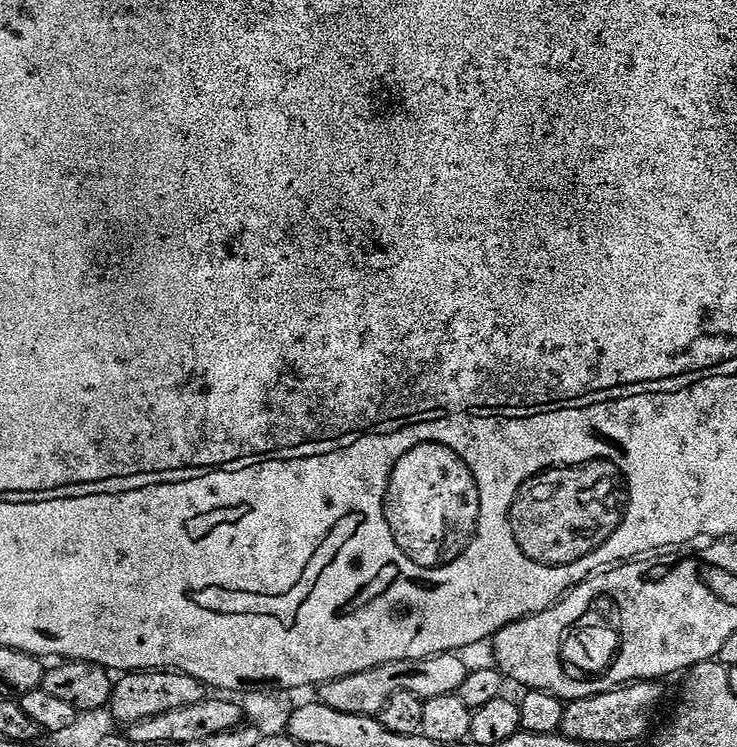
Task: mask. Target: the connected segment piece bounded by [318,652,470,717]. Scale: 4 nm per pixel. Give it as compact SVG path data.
M444 652L440 656L431 656L421 660L399 660L383 664L381 668L362 670L362 674L350 674L329 684L319 685L319 703L330 706L330 710L342 710L346 714L379 717L386 702L396 694L414 694L419 700L455 696L468 678L470 664L463 655Z

